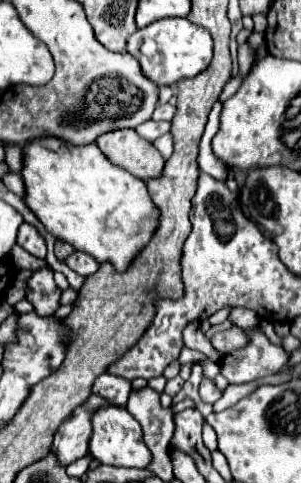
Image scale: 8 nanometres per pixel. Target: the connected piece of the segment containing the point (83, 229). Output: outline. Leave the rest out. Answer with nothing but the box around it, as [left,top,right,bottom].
[20,136,158,270]

